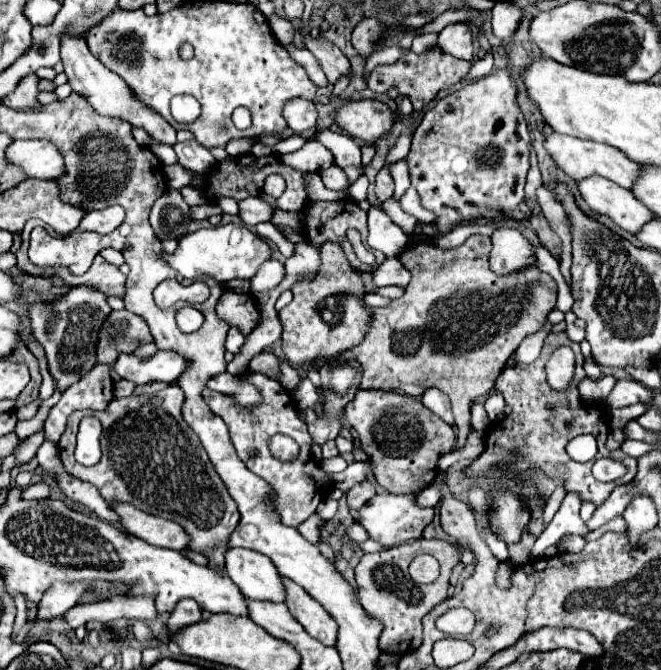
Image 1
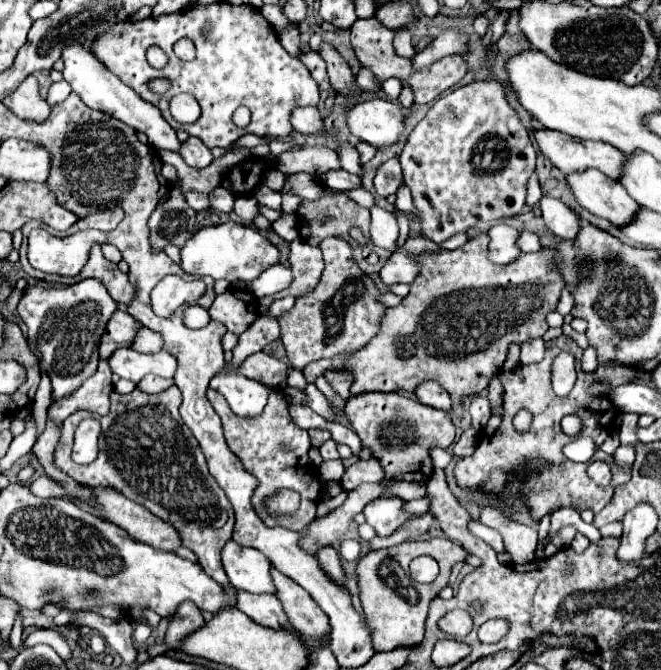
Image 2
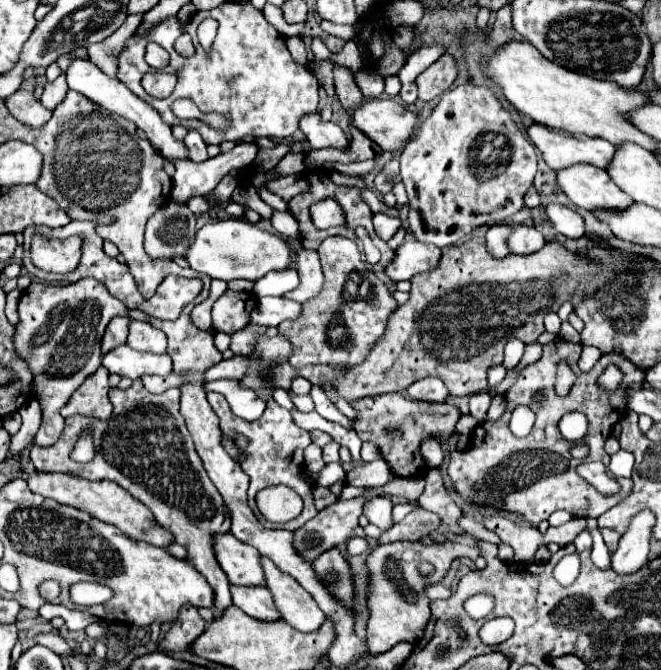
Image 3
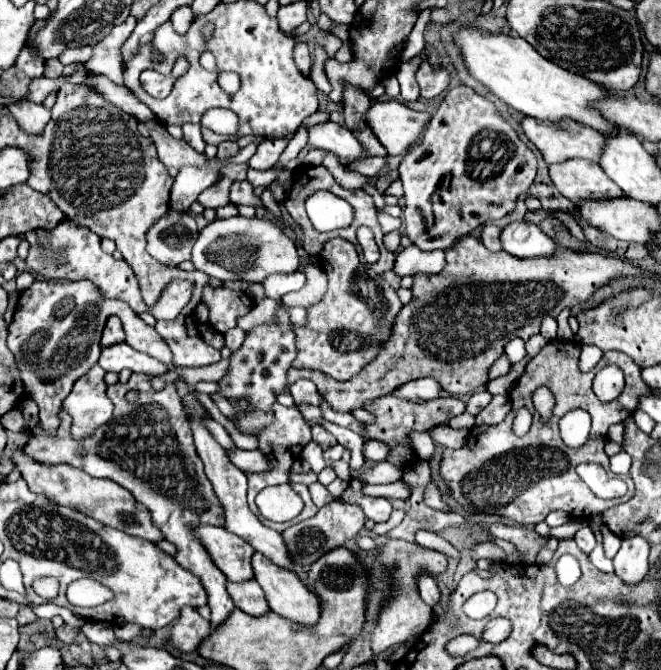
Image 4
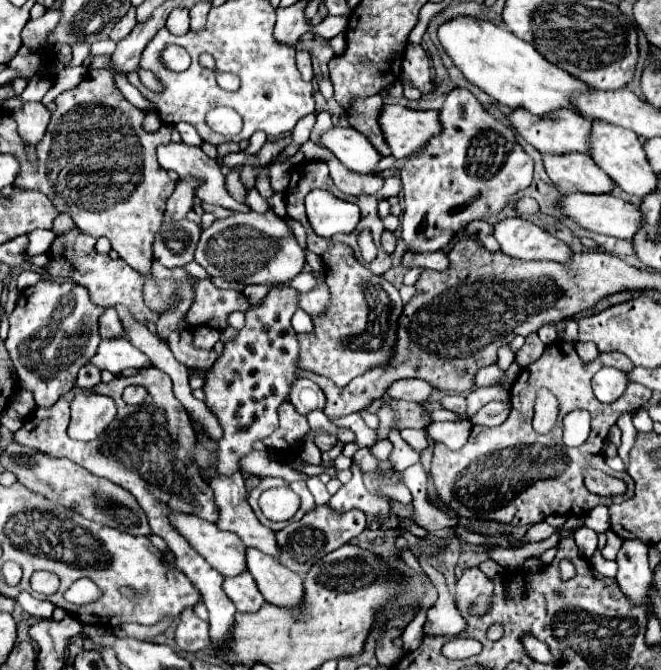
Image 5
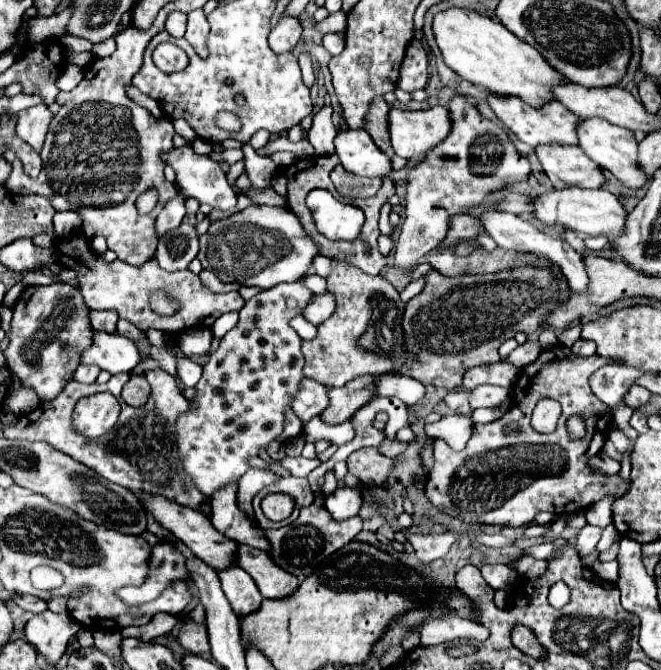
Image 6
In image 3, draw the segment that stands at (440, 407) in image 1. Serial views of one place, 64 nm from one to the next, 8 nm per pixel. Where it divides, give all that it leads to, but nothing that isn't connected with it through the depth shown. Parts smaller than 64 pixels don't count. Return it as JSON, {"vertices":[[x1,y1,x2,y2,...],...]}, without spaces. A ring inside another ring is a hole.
{"vertices":[[438,378,418,380,416,384,410,384,404,392,406,392,406,396,424,400,424,402,444,402,450,396,448,388]]}

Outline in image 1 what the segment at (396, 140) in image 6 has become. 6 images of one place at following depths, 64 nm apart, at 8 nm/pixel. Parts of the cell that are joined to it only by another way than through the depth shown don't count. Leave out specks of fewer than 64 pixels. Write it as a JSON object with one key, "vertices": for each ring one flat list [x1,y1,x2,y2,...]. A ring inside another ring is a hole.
{"vertices":[[354,100,336,108,334,122,346,130,348,136,376,144,392,132,396,112,378,100]]}

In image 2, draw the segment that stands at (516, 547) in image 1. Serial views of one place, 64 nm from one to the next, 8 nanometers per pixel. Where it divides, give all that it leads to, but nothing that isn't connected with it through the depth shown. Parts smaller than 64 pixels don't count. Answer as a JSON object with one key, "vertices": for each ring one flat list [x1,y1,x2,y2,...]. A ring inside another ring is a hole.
{"vertices":[[482,506,480,508,480,522,498,530,504,538,504,546,516,564,528,564,534,560,534,550,538,546,538,532,532,526,518,524,508,520,500,510]]}

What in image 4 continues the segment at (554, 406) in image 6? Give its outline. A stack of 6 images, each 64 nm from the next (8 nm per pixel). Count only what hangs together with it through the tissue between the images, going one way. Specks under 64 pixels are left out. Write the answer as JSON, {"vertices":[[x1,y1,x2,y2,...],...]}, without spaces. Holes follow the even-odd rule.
{"vertices":[[538,388,534,392,534,408,540,416,540,422,546,424,552,418,552,410,554,410,554,396,548,388]]}

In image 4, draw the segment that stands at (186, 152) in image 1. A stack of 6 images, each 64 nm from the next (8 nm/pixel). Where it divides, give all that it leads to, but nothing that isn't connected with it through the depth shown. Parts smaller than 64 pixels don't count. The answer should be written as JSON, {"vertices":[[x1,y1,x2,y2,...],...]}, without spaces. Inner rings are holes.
{"vertices":[[184,124,182,126,182,132,184,132,184,140,198,152,204,152,204,140,202,140,202,134,200,134,200,126,198,124]]}

